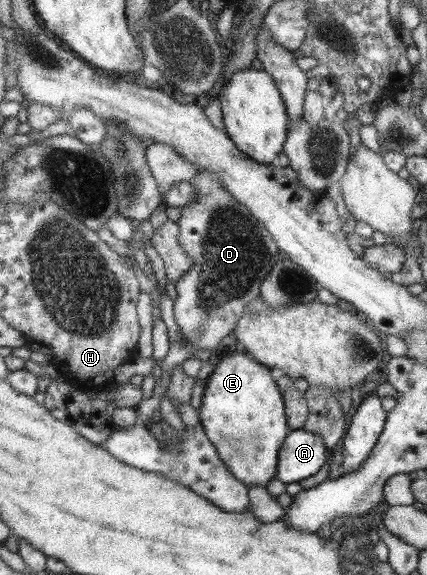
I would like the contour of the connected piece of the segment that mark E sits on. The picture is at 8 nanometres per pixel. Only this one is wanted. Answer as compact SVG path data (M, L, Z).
M241 353L221 359L207 378L198 414L200 423L205 428L208 438L216 446L220 458L247 487L250 488L253 484L266 487L266 483L276 477L280 447L284 445L285 438L289 435L289 427L280 387L271 377L271 371L267 366L263 367L251 356Z

